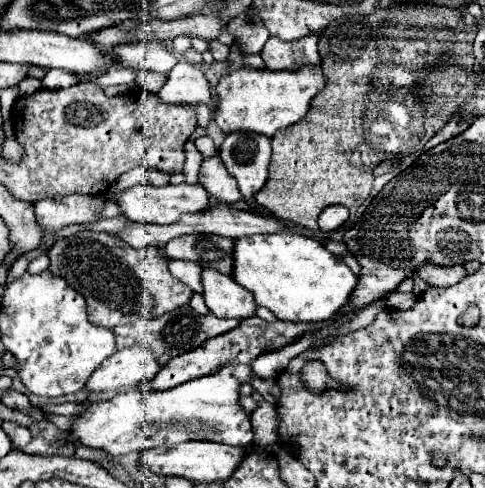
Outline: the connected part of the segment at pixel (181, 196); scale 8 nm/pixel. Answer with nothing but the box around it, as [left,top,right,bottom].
[117,183,209,225]

